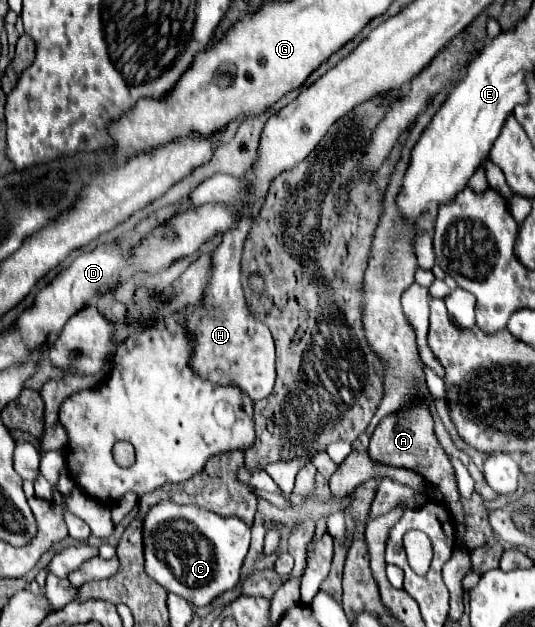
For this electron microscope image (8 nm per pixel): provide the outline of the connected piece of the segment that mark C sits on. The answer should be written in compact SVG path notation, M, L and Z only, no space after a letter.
M159 502L143 520L143 544L145 568L153 580L193 606L207 606L217 596L239 584L241 566L249 550L249 528L243 520L233 516L217 516L215 512L199 506Z

